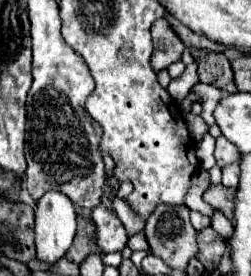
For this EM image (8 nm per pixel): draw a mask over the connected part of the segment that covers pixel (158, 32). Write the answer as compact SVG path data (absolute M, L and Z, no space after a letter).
M167 18L155 20L151 26L151 34L153 34L153 44L155 44L153 56L151 56L151 66L155 72L159 72L161 68L167 68L169 64L177 62L187 46L177 36L177 32L171 28Z

